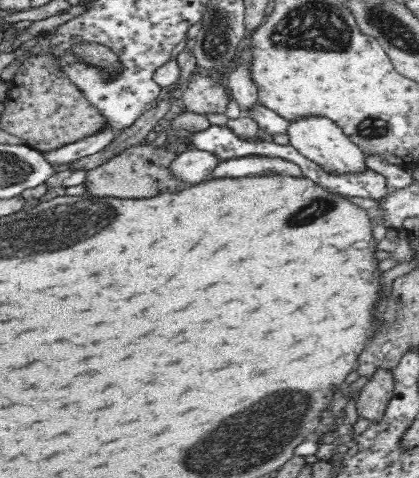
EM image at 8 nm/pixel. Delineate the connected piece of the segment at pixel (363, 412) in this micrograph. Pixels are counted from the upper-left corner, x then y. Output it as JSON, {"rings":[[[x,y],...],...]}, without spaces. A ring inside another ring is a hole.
{"rings":[[[378,369],[358,393],[357,412],[359,417],[379,421],[393,397],[393,374],[390,370]]]}

